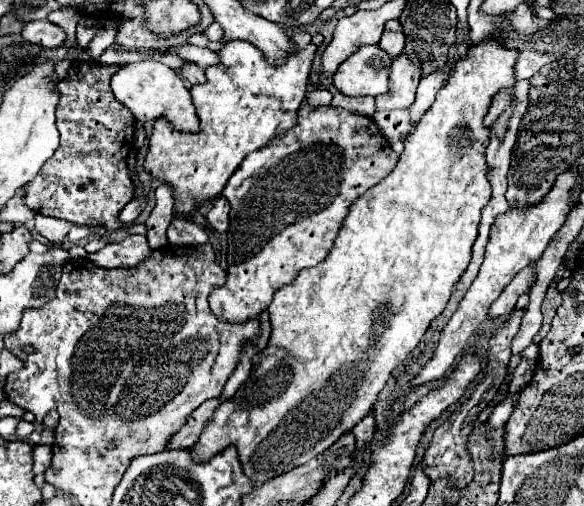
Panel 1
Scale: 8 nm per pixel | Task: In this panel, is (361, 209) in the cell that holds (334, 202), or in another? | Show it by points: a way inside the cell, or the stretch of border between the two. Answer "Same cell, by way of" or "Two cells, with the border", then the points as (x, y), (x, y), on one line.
Two cells, with the border (327, 257), (340, 233), (340, 228), (342, 228), (352, 204), (372, 186), (379, 184), (386, 176), (389, 176), (389, 173), (392, 172), (395, 166)

